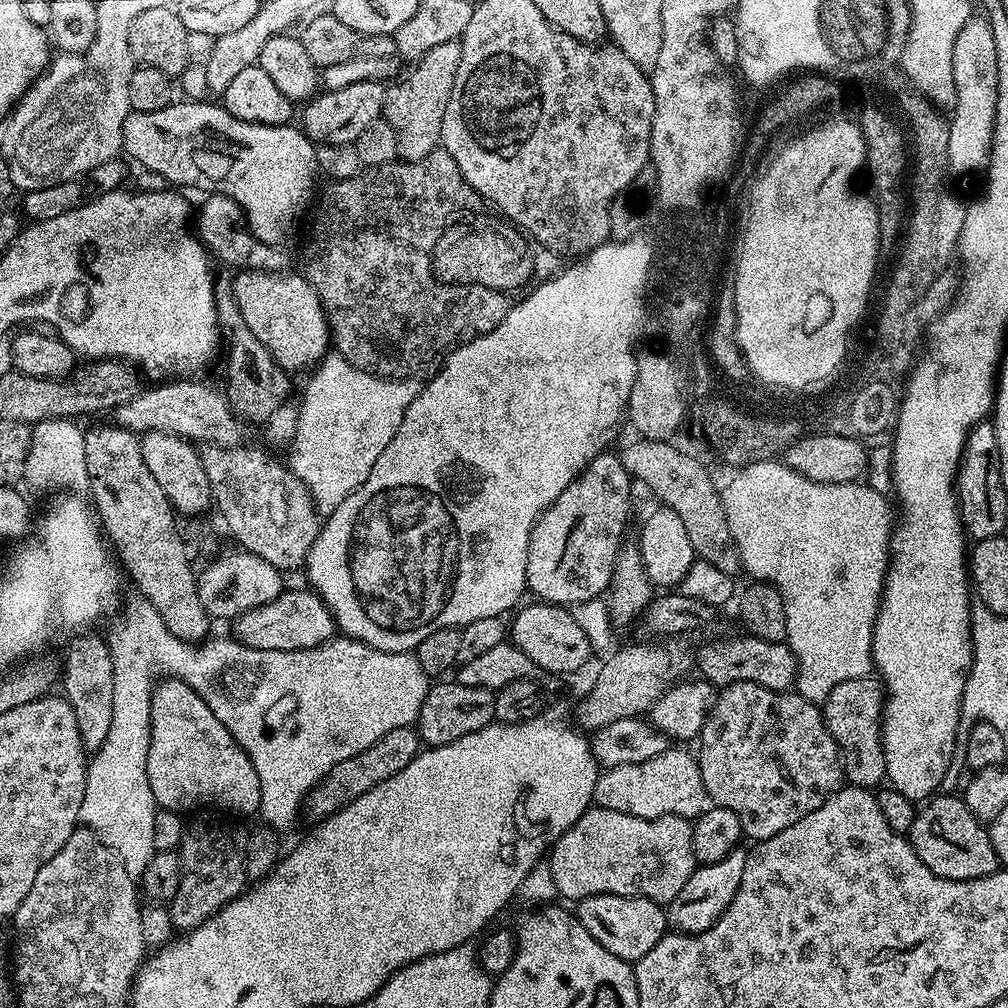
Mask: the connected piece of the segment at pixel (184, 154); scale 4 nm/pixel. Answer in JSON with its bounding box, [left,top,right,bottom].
[122,100,318,245]

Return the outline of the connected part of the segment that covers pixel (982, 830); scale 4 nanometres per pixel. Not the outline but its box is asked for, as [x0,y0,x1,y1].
[906,795,998,880]

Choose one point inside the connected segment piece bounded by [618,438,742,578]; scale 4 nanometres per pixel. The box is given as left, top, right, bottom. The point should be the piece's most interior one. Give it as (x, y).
(682, 485)

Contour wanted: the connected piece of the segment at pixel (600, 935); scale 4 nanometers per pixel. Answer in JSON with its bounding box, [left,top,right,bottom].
[574,894,669,962]

